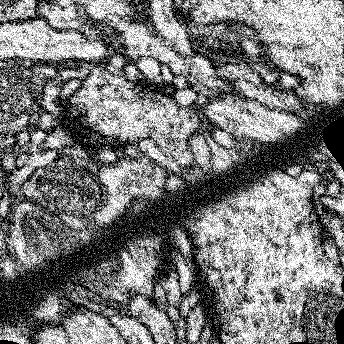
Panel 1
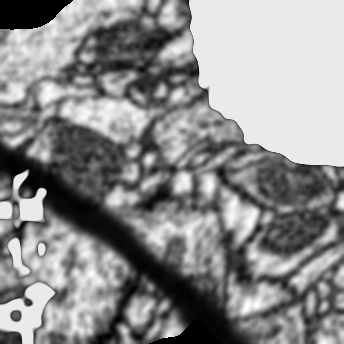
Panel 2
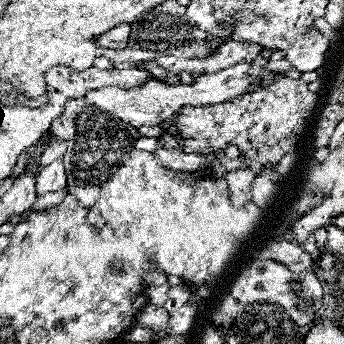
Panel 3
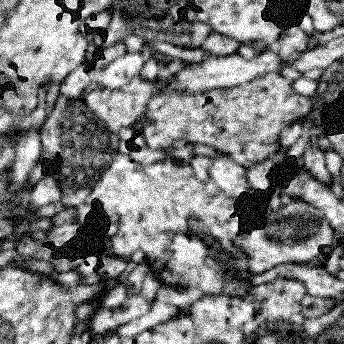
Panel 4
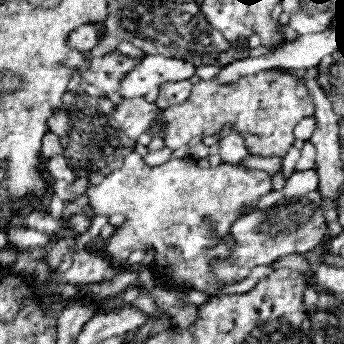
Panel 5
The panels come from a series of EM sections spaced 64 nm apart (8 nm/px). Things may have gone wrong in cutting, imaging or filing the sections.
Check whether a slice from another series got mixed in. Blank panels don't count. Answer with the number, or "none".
none

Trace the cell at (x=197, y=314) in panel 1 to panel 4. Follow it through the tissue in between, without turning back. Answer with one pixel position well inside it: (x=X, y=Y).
(x=114, y=297)

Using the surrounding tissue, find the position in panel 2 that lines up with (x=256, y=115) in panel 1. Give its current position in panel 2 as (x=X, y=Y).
(x=96, y=110)

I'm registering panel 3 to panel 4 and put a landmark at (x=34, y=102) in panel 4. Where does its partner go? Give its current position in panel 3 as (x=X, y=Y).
(x=42, y=98)

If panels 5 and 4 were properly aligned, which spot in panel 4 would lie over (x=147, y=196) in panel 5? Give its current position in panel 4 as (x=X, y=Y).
(x=141, y=196)

